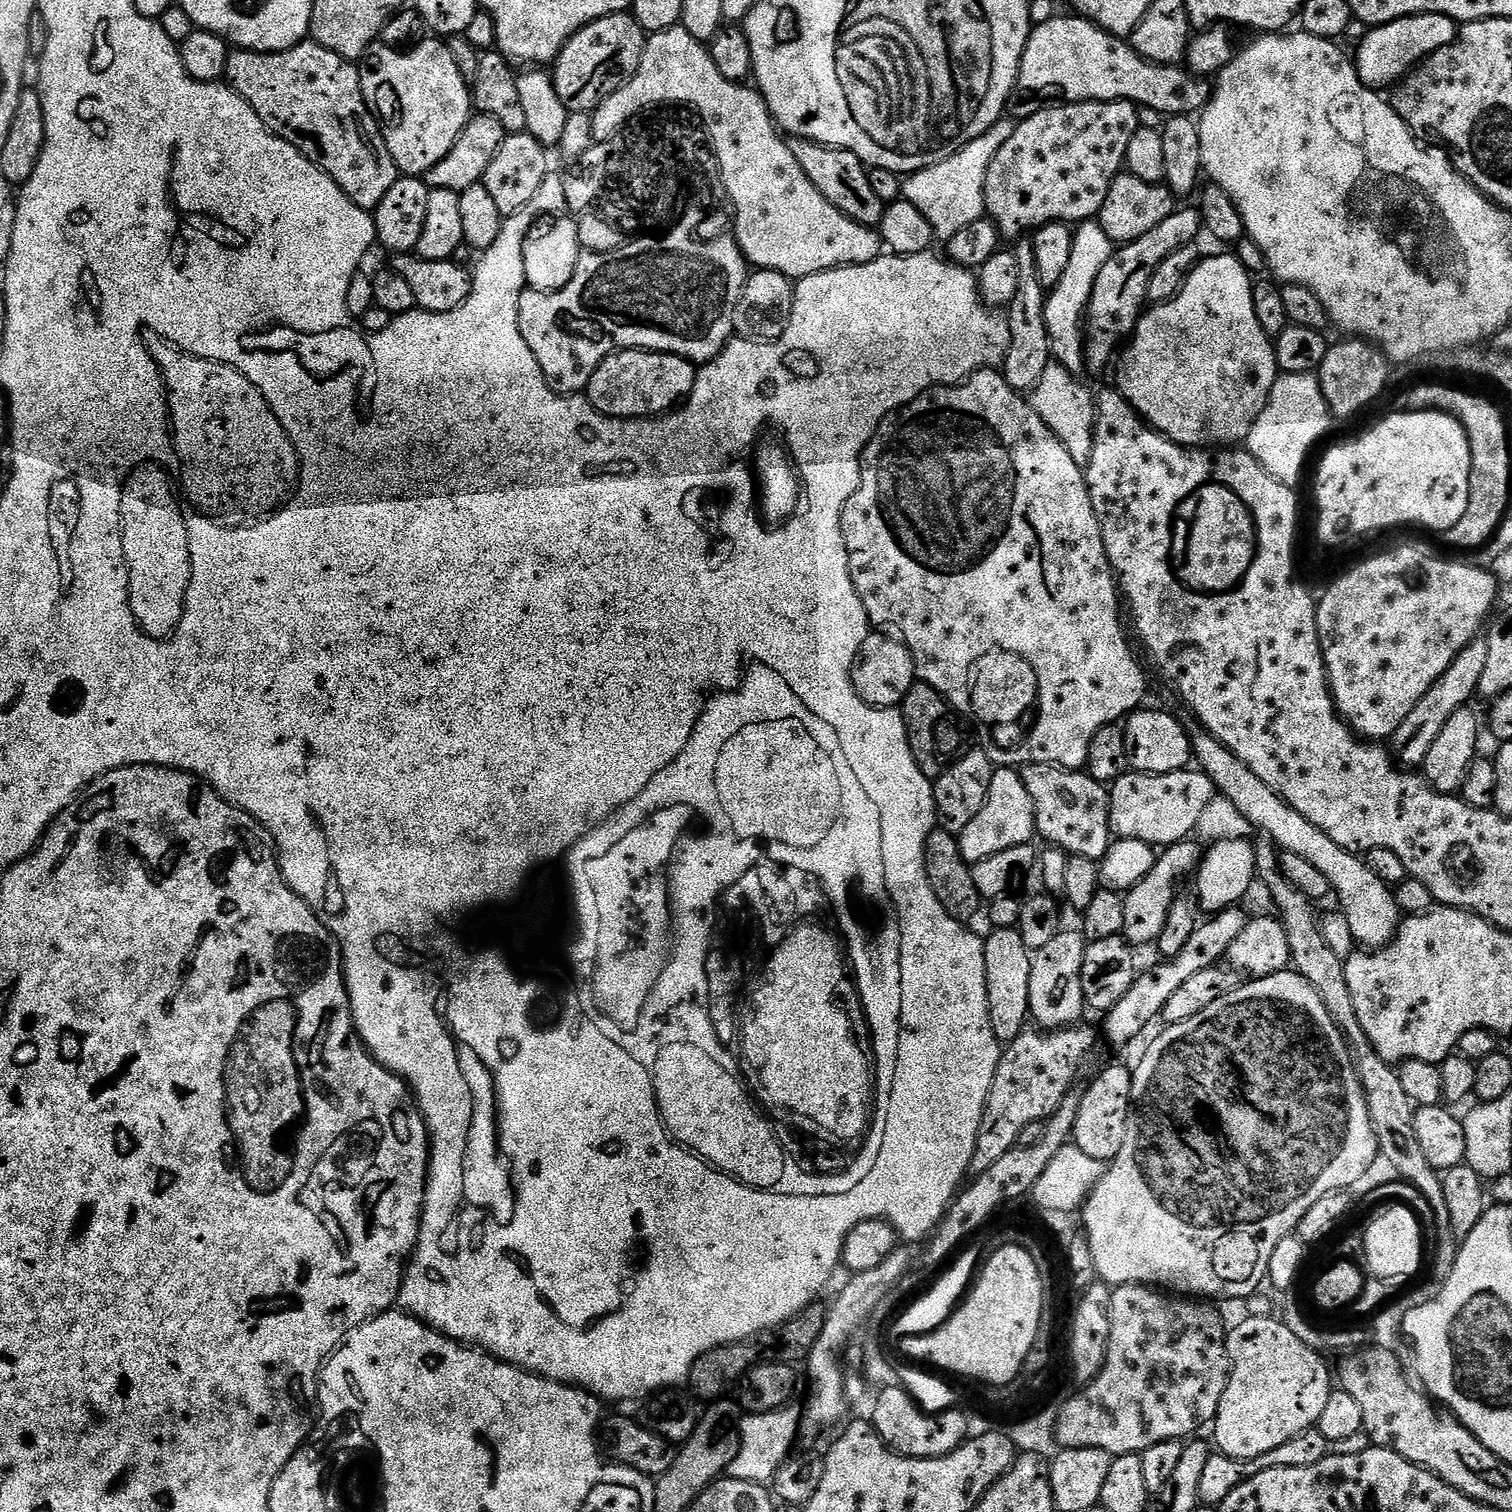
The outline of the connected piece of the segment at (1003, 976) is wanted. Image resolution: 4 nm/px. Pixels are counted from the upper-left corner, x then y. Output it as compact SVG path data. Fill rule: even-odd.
M1019 927L992 928L989 936L983 937L984 961L986 962L986 994L990 1026L1001 1045L1007 1046L1018 1034L1024 1031L1030 1020L1030 966L1032 953L1026 942L1022 942Z

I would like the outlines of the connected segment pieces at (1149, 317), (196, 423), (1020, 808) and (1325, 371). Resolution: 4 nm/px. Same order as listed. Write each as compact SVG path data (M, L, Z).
M1236 255L1208 256L1205 260L1203 257L1193 268L1192 273L1184 279L1184 284L1171 300L1149 307L1141 315L1140 321L1136 323L1136 330L1123 349L1123 352L1125 351L1124 357L1122 357L1122 352L1119 357L1119 360L1121 359L1120 365L1118 365L1119 360L1115 365L1117 368L1114 384L1126 398L1126 402L1130 402L1130 406L1134 406L1136 413L1147 420L1149 428L1161 432L1167 440L1182 444L1186 448L1206 448L1209 450L1215 449L1217 446L1240 446L1247 441L1254 422L1258 422L1258 414L1262 414L1262 410L1266 406L1268 395L1278 375L1278 369L1273 337L1268 336L1266 330L1262 330L1262 326L1258 326L1258 317L1254 314L1253 283L1253 277L1246 270L1246 266L1242 266L1242 262Z
M145 331L144 344L148 348L148 353L152 355L152 357L154 358L154 362L158 366L158 370L160 371L160 377L162 377L164 380L164 390L168 394L168 411L170 413L170 431L172 433L172 443L174 445L174 456L175 456L175 459L178 461L178 464L180 460L181 466L184 467L184 492L185 493L183 492L183 495L186 497L186 500L187 500L186 495L188 495L188 500L190 503L193 504L194 507L197 508L195 510L197 513L200 513L206 516L211 516L212 519L217 522L227 522L229 525L232 525L232 526L240 526L240 525L243 525L245 522L256 522L256 521L259 521L261 518L267 518L271 516L273 512L277 511L277 509L279 509L281 505L283 505L285 501L287 501L289 497L291 497L293 493L295 493L299 485L300 455L296 453L296 448L295 446L292 445L292 439L289 438L288 435L286 434L286 430L282 426L282 422L278 422L278 418L274 414L274 410L270 410L270 406L266 402L266 398L264 397L264 395L260 391L258 391L257 388L255 388L255 386L253 386L253 384L251 384L249 380L246 379L246 377L243 376L241 372L239 372L238 370L234 370L232 367L230 367L230 365L219 364L218 362L214 362L213 360L207 360L206 358L198 358L197 356L190 356L188 355L188 353L180 351L180 349L177 348L176 345L172 344L168 340L164 340L163 338L161 338L161 336L157 334L157 332Z
M997 767L990 778L990 790L986 794L986 802L982 802L982 810L978 810L970 826L958 834L962 858L971 866L994 854L1002 854L1002 850L1032 844L1035 836L1034 802L1030 798L1030 790L1026 790L1026 782L1022 782L1015 767Z
M1340 338L1329 347L1326 358L1318 373L1322 394L1328 403L1328 411L1333 417L1348 420L1356 416L1367 404L1372 404L1384 392L1388 384L1390 361L1375 344L1359 338Z

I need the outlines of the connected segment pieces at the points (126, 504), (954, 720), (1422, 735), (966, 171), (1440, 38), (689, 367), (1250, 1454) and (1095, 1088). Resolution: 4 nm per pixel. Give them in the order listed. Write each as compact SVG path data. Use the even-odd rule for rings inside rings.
M149 462L147 464L141 464L139 468L135 468L133 472L128 475L127 480L124 482L124 489L122 490L122 506L120 507L120 529L122 530L122 550L124 551L124 557L126 558L126 566L128 567L128 597L130 598L130 610L134 614L134 618L136 619L136 624L147 634L150 638L154 638L155 640L170 640L174 633L176 633L176 628L182 622L182 618L184 617L184 607L186 606L186 598L188 597L188 587L190 586L190 582L192 581L192 577L194 575L194 557L192 555L192 546L193 541L190 539L190 524L184 521L184 512L180 509L180 500L181 497L178 495L176 497L176 492L172 489L172 484L168 481L168 476L163 467L157 466L155 463Z
M916 682L906 694L902 703L902 711L906 734L910 742L910 754L918 766L918 770L922 770L922 774L927 780L934 782L962 755L965 745L963 746L964 736L960 733L961 717L944 699L944 696L938 694L938 690L919 682Z
M1477 638L1467 644L1458 654L1458 658L1454 658L1446 674L1442 674L1442 678L1438 678L1438 682L1434 682L1434 686L1426 690L1422 702L1418 702L1418 706L1414 706L1410 714L1406 714L1406 722L1402 722L1402 726L1398 726L1398 730L1390 737L1390 751L1405 769L1419 769L1426 754L1430 754L1430 746L1434 746L1434 738L1438 738L1442 726L1446 726L1446 721L1450 719L1450 714L1473 703L1472 695L1475 697L1480 691L1487 649L1488 642L1484 638Z
M1002 118L986 134L982 134L974 142L970 142L960 152L955 152L950 158L938 162L934 166L926 166L922 170L911 173L903 181L903 199L910 201L915 208L923 211L930 222L933 233L937 237L947 238L958 234L966 226L981 219L984 202L984 187L986 186L986 170L990 170L990 162L1010 134L1014 134L1017 121L1012 118Z
M1418 14L1398 18L1389 24L1375 25L1360 40L1354 51L1356 72L1360 81L1373 90L1388 90L1404 79L1417 64L1433 56L1442 46L1450 46L1458 35L1457 21L1442 14Z
M629 348L613 352L600 363L590 378L586 398L604 416L619 420L647 420L665 415L687 401L694 390L697 371L697 365L681 356Z
M1248 1316L1244 1318L1244 1321L1242 1321L1233 1332L1231 1329L1231 1331L1227 1333L1226 1343L1228 1346L1228 1362L1230 1365L1228 1385L1222 1394L1222 1402L1218 1406L1214 1421L1216 1444L1220 1447L1217 1448L1219 1455L1229 1456L1235 1460L1258 1458L1262 1454L1270 1454L1274 1450L1291 1445L1297 1438L1303 1437L1319 1425L1320 1419L1322 1418L1322 1409L1326 1407L1326 1402L1330 1402L1330 1394L1334 1391L1333 1373L1332 1376L1328 1373L1328 1364L1320 1357L1323 1355L1321 1355L1317 1349L1306 1346L1306 1342L1302 1342L1302 1338L1295 1336L1294 1330L1290 1330L1285 1326L1283 1319L1273 1318L1272 1316Z
M1112 1064L1093 1078L1088 1089L1083 1089L1078 1118L1074 1118L1071 1143L1089 1158L1111 1162L1115 1160L1118 1150L1122 1150L1122 1142L1126 1142L1128 1113L1132 1111L1132 1074L1131 1067Z

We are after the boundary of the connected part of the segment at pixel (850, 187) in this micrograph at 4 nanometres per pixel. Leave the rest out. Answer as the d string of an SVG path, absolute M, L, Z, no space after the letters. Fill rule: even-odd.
M799 138L789 139L788 148L794 154L794 158L798 158L798 166L802 166L806 178L814 182L818 194L822 194L822 198L826 198L830 206L867 228L880 225L886 206L875 196L873 188L870 187L868 168L854 153L841 148L826 148L812 140Z

